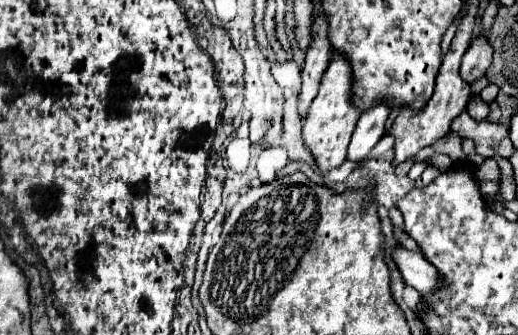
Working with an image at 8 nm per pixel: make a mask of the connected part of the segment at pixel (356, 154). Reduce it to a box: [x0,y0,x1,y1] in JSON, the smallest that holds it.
[347,103,391,163]

